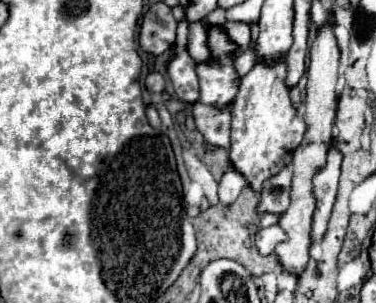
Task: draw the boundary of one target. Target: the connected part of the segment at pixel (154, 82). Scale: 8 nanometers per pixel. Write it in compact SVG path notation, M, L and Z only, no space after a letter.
M151 72L145 80L145 86L149 92L157 94L157 92L163 92L165 90L165 78L159 74L159 72Z

